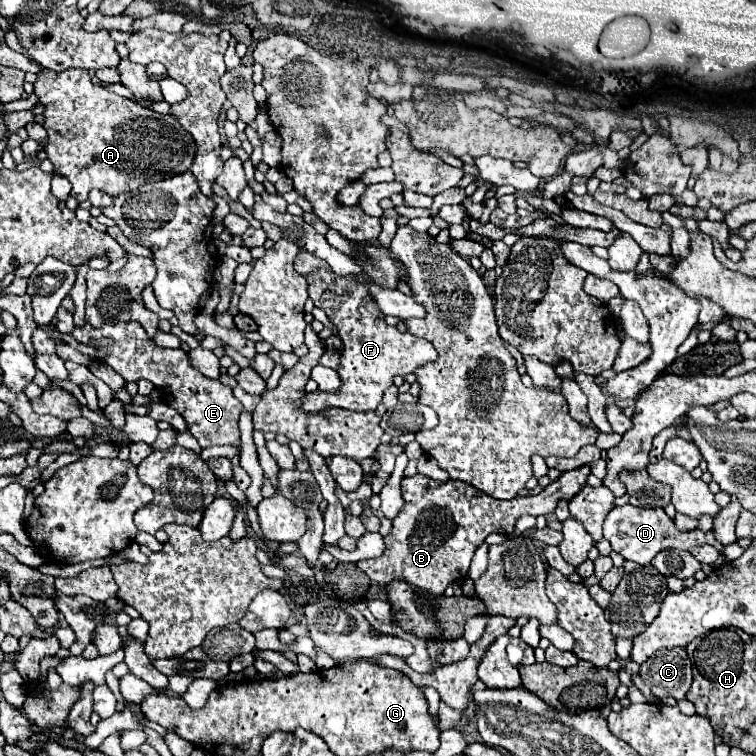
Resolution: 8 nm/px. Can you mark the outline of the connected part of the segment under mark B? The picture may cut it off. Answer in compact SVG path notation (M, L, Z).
M579 467L577 471L565 471L557 481L551 481L539 495L515 497L511 501L493 499L483 491L477 491L471 483L445 481L439 483L425 475L405 477L401 481L401 493L405 507L393 519L393 529L385 537L385 553L377 559L357 561L357 567L369 575L371 581L385 587L393 579L405 579L419 589L421 607L429 605L423 597L443 595L447 585L467 577L467 569L473 551L485 541L489 533L513 533L515 521L521 515L547 515L555 511L561 499L571 501L585 485L591 467Z

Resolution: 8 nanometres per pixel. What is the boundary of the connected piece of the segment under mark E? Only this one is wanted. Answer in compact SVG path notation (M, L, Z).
M129 321L129 323L107 323L105 327L101 329L93 329L89 323L85 327L75 327L73 331L73 337L81 343L89 343L91 339L99 339L99 337L113 337L115 343L111 347L105 347L107 351L107 357L103 359L105 363L109 363L125 381L137 381L137 379L149 379L157 389L161 389L163 393L163 401L169 405L169 399L171 405L183 415L183 419L187 421L189 425L189 433L199 441L201 447L211 447L211 445L239 445L239 427L237 427L237 419L239 419L239 413L241 413L241 403L237 403L231 387L223 385L219 379L207 379L203 377L197 369L191 367L189 363L189 357L183 349L161 349L155 345L155 341L151 341L147 335L145 335L145 329L137 323L137 321Z

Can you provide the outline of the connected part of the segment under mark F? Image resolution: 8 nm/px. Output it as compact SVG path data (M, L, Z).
M305 249L295 259L297 271L305 271L303 275L309 281L309 297L315 307L323 309L327 317L339 327L339 337L343 339L341 367L337 369L341 377L341 389L337 393L307 393L303 399L303 411L317 413L327 407L343 407L351 411L375 411L381 403L383 391L393 383L395 375L413 373L415 367L435 361L435 347L421 337L411 333L401 333L395 327L387 325L381 309L369 297L365 283L355 277L337 277L331 267Z

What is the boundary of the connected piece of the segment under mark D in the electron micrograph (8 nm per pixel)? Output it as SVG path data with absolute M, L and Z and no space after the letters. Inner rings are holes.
M629 503L621 505L621 507L613 507L609 511L609 515L605 517L605 523L603 523L603 535L611 543L613 551L617 551L623 559L635 561L639 565L649 565L653 561L653 557L663 549L691 551L691 547L695 547L695 545L703 545L703 543L713 541L711 533L703 533L699 529L693 529L687 533L677 531L673 521L665 515L665 511L661 507L643 509L643 507L633 507Z

